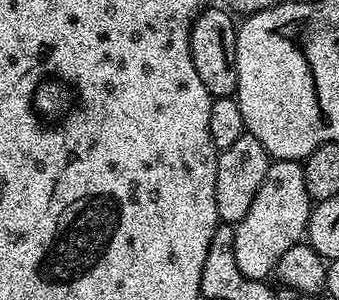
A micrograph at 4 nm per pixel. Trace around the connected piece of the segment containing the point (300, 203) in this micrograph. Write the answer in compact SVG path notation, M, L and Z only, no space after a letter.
M295 159L269 162L266 178L258 188L258 193L254 193L254 202L250 205L250 210L246 213L246 217L242 217L240 223L235 224L234 261L238 261L238 269L242 269L242 273L246 273L246 277L251 279L267 280L275 272L278 261L282 261L282 253L286 253L286 249L290 249L307 236L313 206L314 201L306 189L303 162Z

